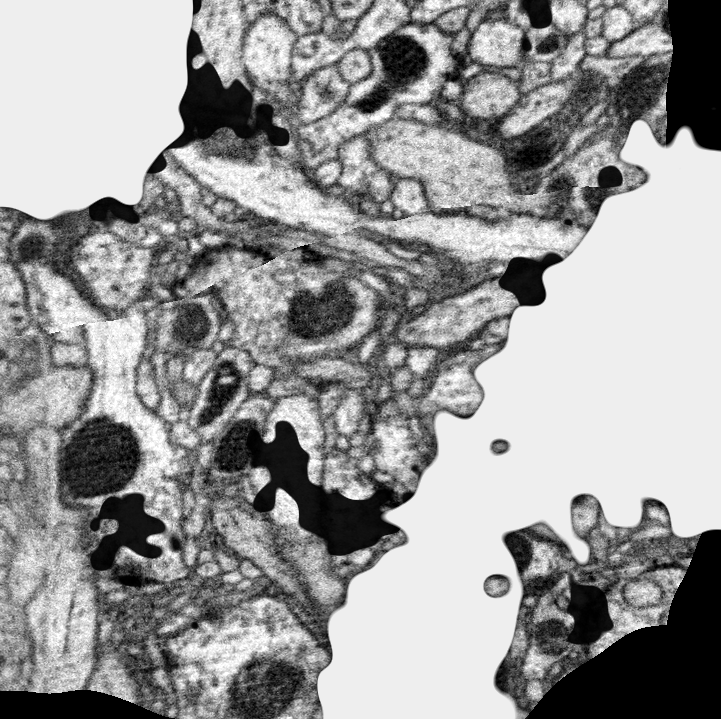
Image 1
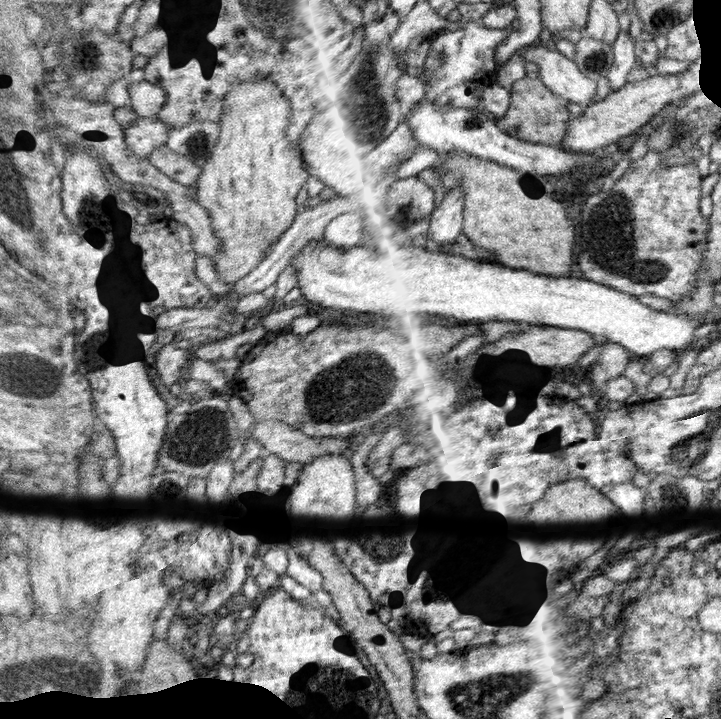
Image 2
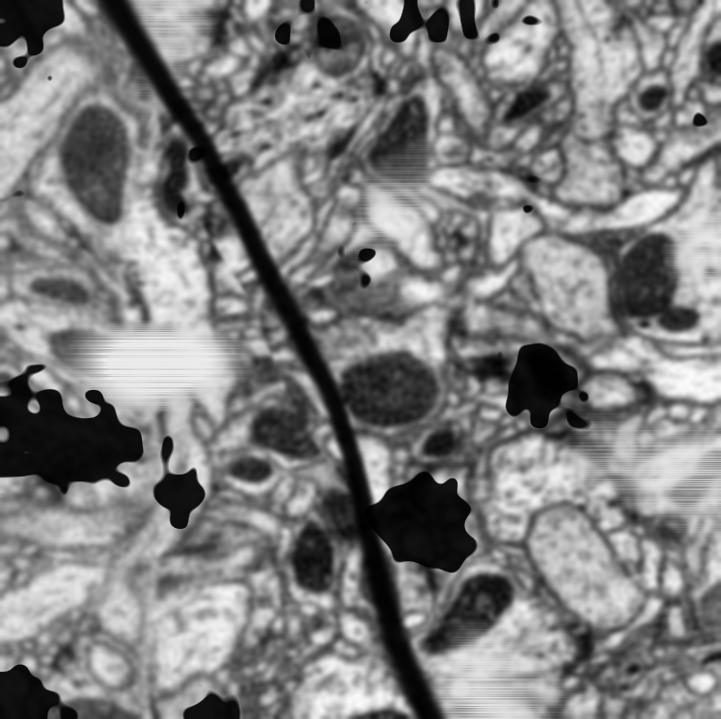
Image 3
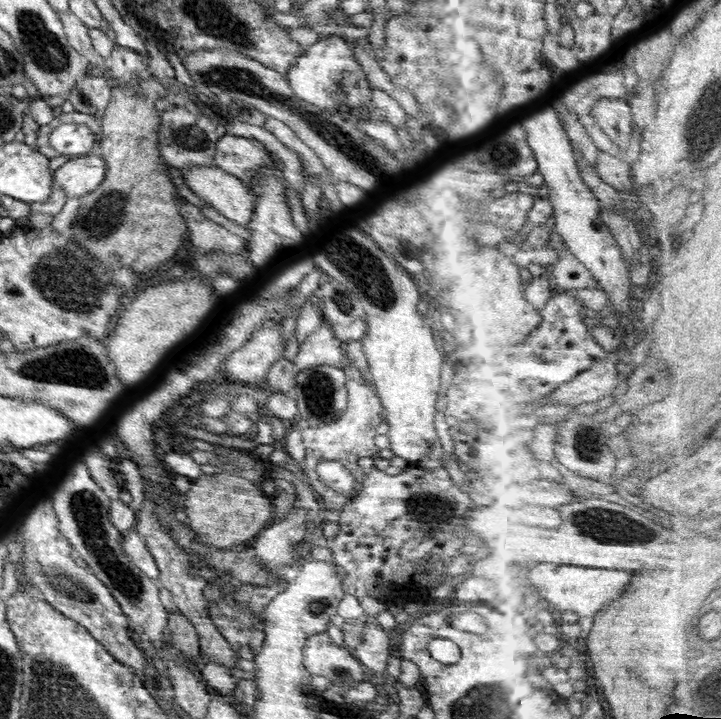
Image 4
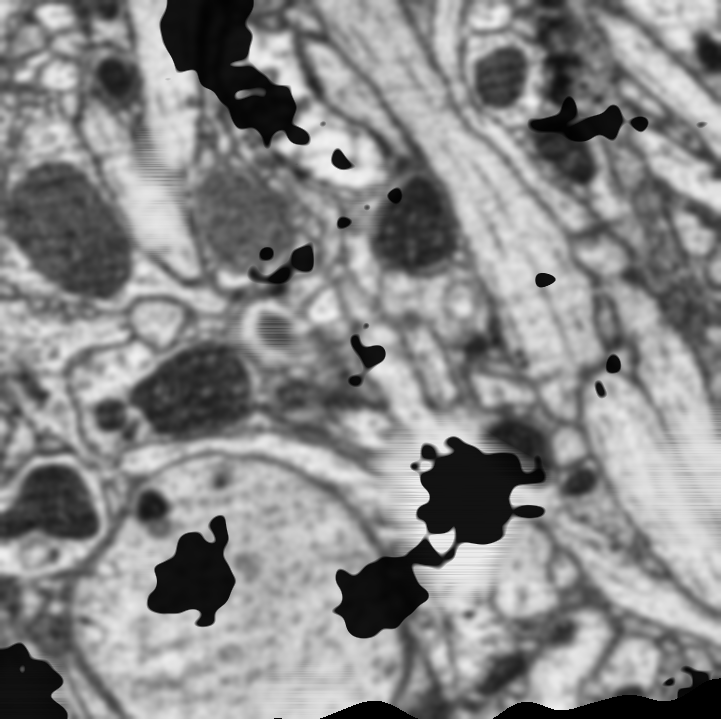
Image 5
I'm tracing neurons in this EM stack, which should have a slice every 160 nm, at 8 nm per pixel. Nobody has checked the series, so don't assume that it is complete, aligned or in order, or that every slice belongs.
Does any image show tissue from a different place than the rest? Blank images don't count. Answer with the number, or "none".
5

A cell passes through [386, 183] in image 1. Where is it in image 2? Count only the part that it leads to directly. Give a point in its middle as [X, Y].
[407, 200]

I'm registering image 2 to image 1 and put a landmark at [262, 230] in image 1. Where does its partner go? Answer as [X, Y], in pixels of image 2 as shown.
[320, 314]

